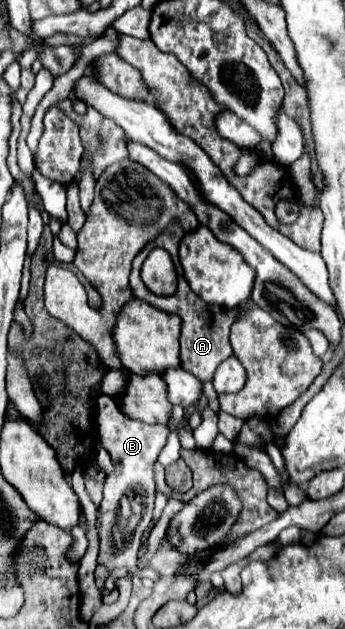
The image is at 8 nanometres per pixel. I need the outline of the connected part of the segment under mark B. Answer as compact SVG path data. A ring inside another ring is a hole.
M101 395L97 399L95 411L97 437L99 443L109 451L115 471L107 475L103 487L101 501L101 531L99 531L99 557L119 559L129 571L135 569L139 541L145 527L153 519L153 501L155 501L155 471L153 465L161 449L167 443L169 427L161 425L145 425L141 421L133 421L125 417L109 395ZM143 507L143 511L141 511Z

